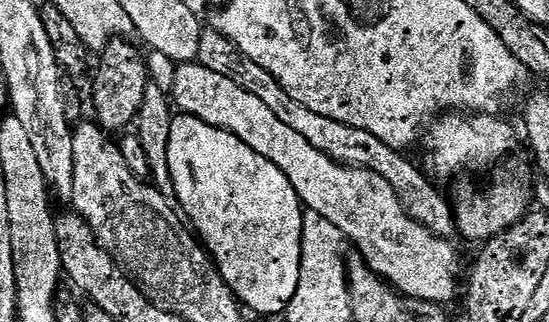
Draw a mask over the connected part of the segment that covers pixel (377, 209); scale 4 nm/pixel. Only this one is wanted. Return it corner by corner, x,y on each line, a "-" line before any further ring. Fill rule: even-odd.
182,62
178,64
173,75
169,93
174,106
181,112
203,120
208,126
219,127
247,143
257,155
262,155
285,175
299,195
302,206
312,213
319,214
329,223
334,223
342,235
360,254
374,274
384,278
390,286
406,298
415,299
414,302
429,301
432,305
448,306
448,301
457,297
457,280
461,277
461,261
452,249
450,242
435,236
424,225
411,220
405,213
405,208
399,203
398,196
390,183
382,176
375,175
369,169
359,169
353,166
343,166
333,161
308,143
303,135
292,130
263,99
239,86
233,79
225,75
216,74
197,62

